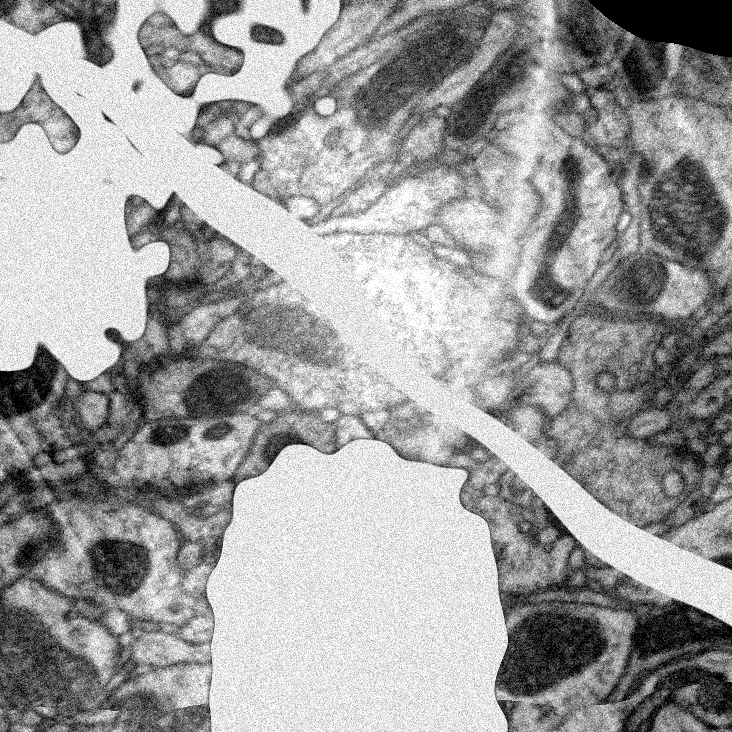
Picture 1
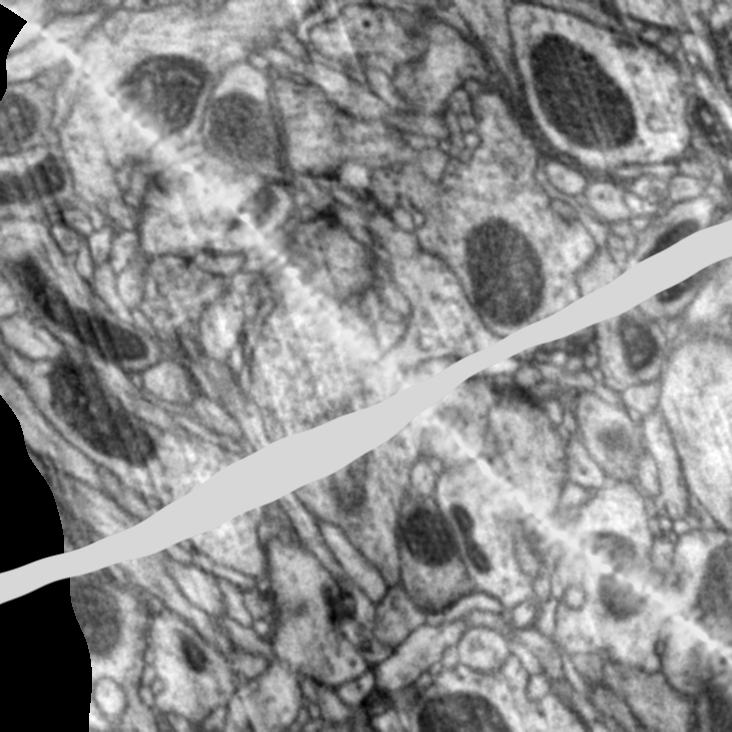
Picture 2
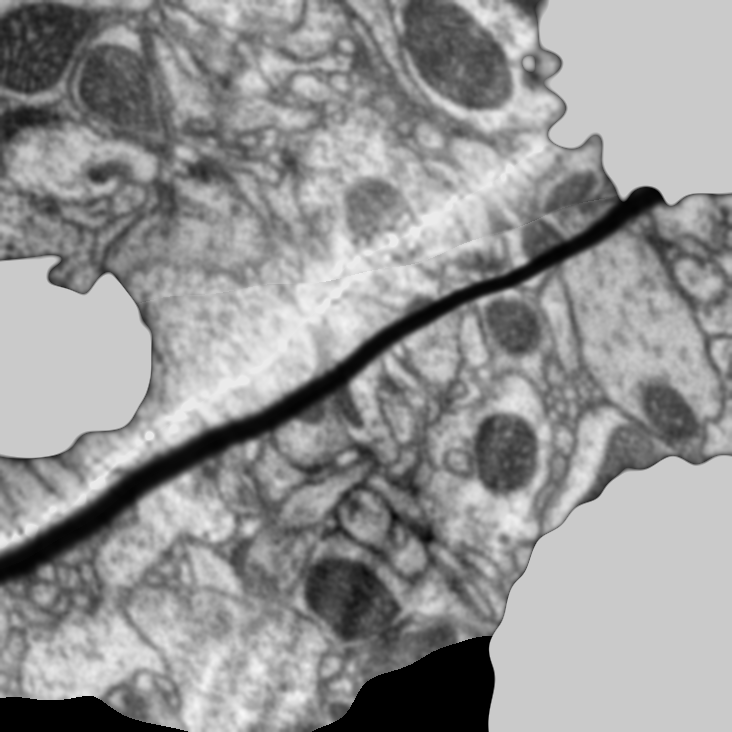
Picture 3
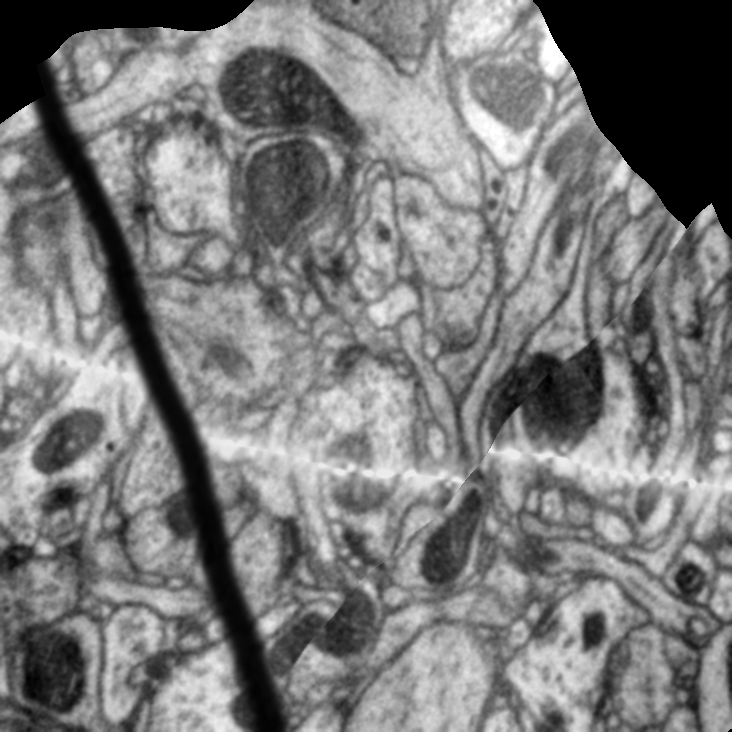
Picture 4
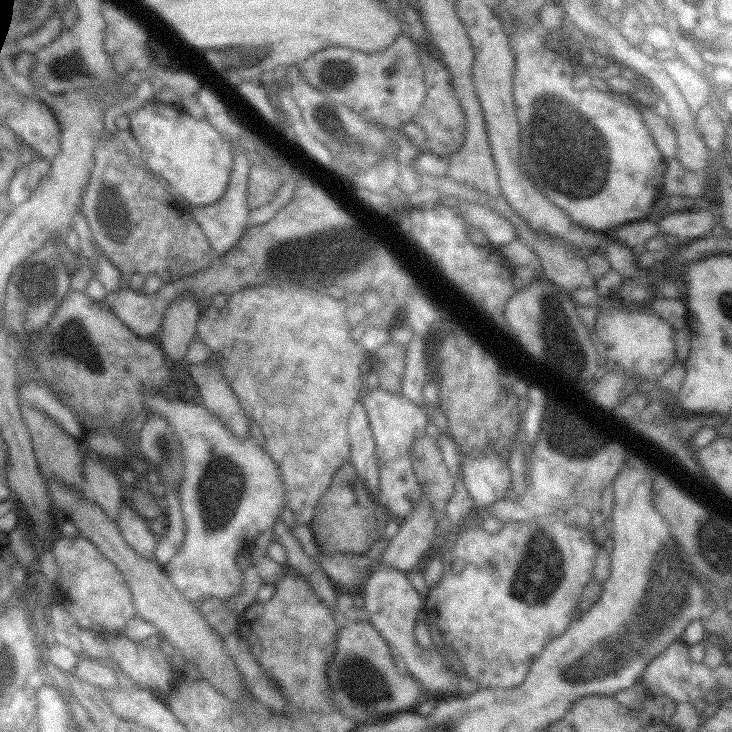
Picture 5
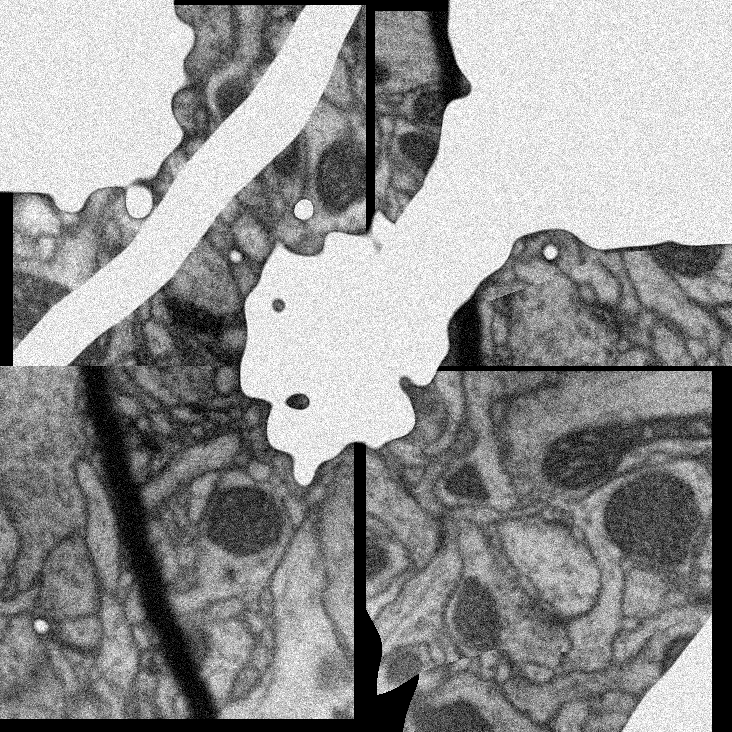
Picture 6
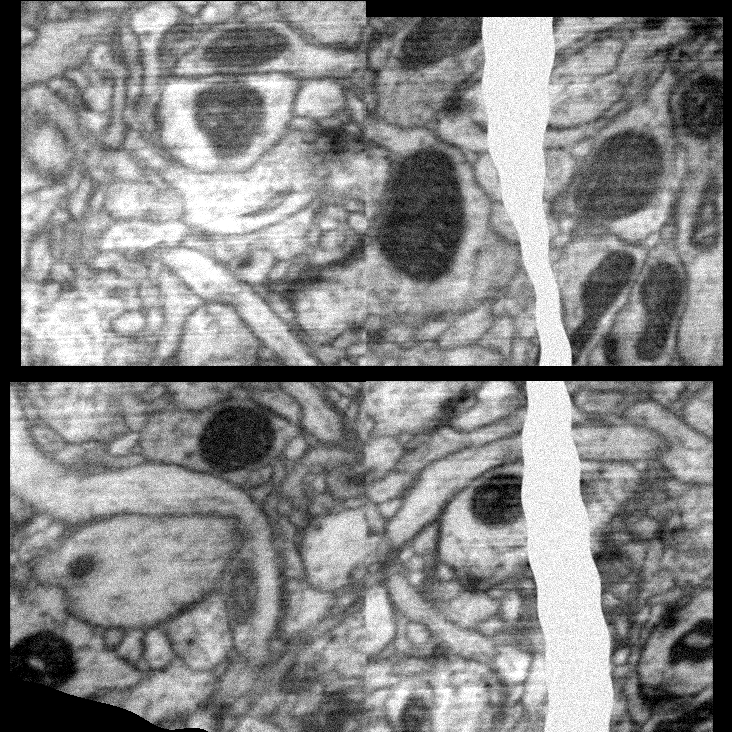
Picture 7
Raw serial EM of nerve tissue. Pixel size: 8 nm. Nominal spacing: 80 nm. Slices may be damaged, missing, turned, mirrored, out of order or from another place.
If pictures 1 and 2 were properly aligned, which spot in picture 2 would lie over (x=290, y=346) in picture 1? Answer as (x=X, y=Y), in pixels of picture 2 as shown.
(x=360, y=473)

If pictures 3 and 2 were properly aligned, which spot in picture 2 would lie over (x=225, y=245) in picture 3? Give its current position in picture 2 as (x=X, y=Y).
(x=348, y=286)

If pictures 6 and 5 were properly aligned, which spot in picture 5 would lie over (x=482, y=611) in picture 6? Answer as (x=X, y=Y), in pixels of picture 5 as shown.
(x=119, y=208)

